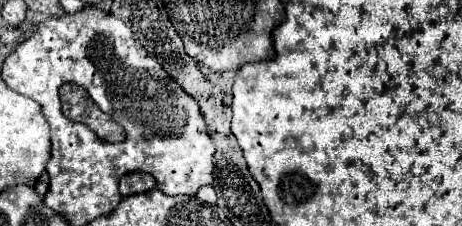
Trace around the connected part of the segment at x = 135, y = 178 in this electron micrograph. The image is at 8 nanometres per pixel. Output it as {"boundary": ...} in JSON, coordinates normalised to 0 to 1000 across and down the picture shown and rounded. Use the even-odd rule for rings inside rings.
{"boundary":[[[279,765],[262,783],[258,845],[262,863],[292,863],[292,854],[314,854],[335,827],[335,792],[323,765]]]}

